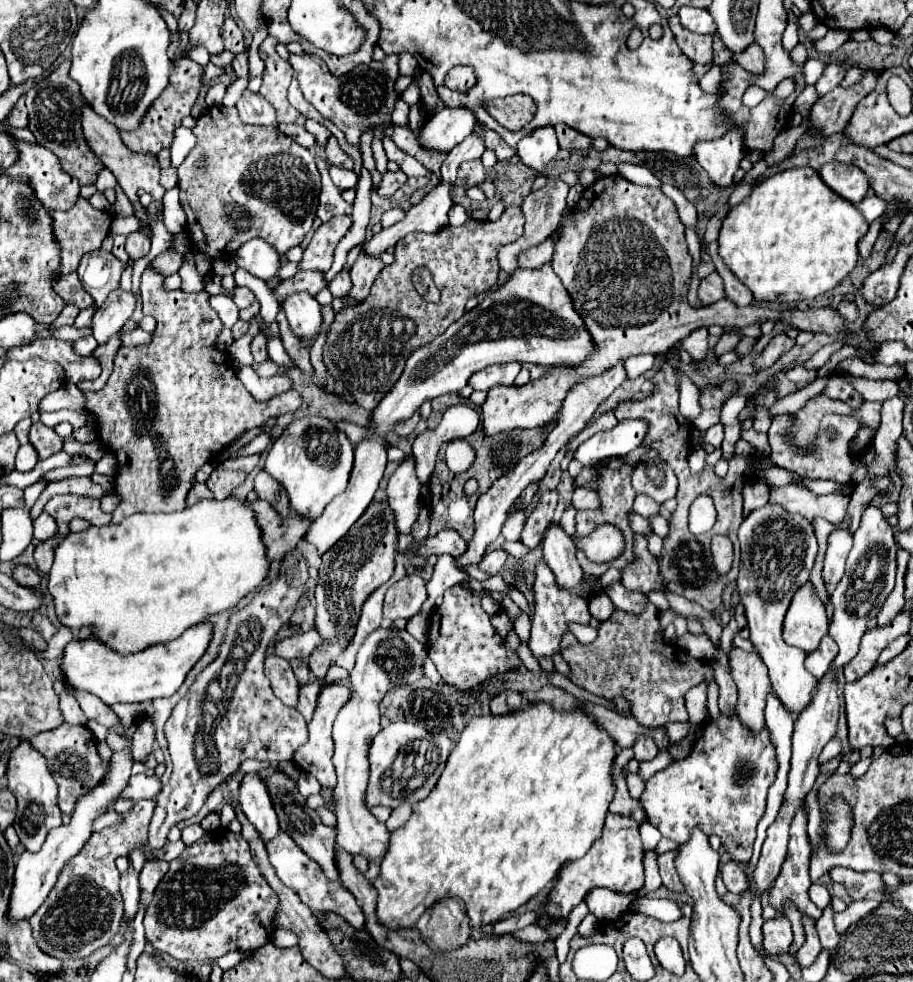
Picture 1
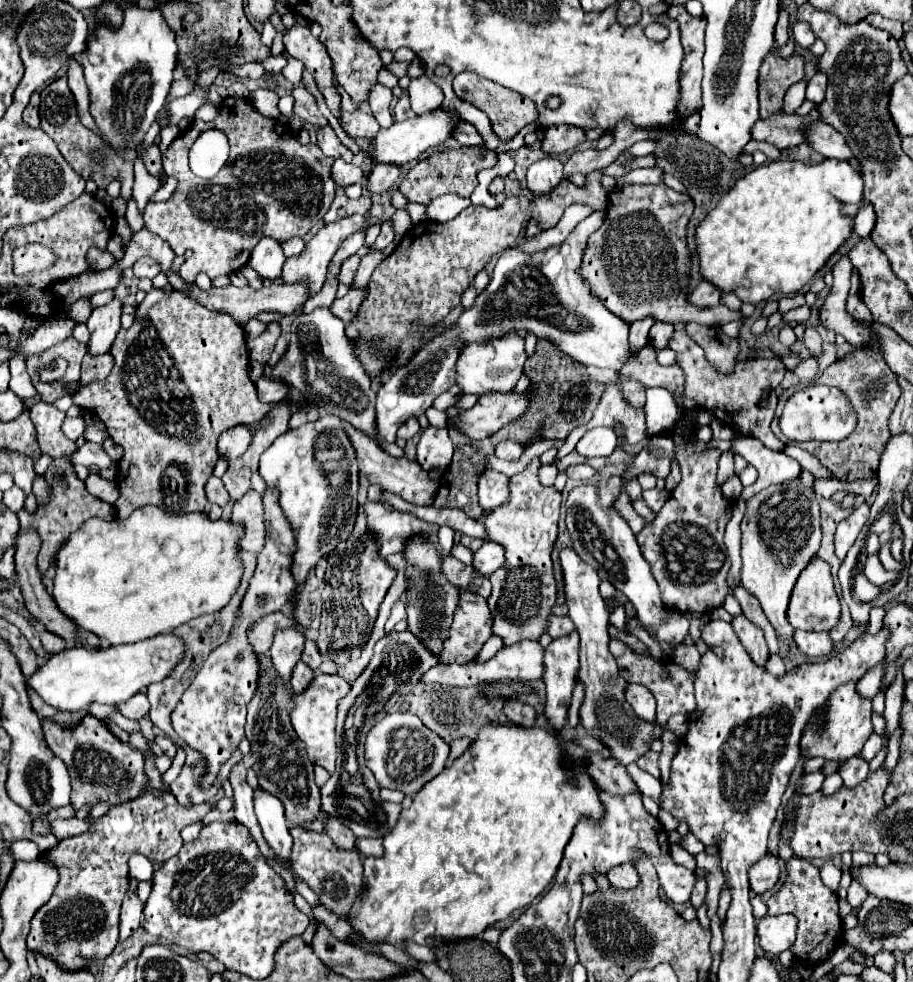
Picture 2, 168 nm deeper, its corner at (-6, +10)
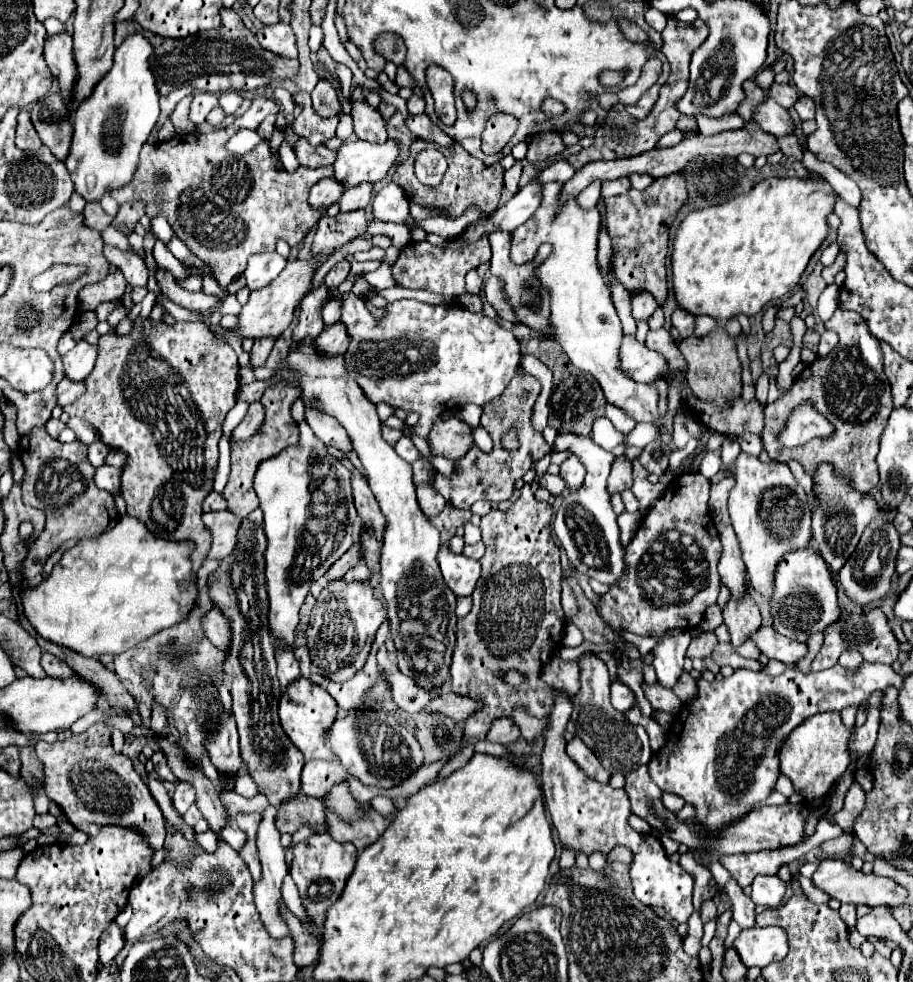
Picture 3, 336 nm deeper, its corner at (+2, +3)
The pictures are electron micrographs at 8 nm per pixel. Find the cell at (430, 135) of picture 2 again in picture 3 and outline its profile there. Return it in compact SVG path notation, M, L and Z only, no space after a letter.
M362 139L344 141L334 163L334 177L346 187L358 183L378 183L386 177L400 157L400 143L386 139L384 143L368 143Z

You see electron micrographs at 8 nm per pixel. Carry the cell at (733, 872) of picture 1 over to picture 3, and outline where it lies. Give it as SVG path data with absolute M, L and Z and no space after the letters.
M758 875L752 883L752 901L758 907L778 907L784 899L786 885L776 875Z

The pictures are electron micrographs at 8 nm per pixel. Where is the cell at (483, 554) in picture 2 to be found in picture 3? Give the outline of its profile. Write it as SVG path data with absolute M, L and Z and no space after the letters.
M440 547L438 563L444 575L444 583L456 595L472 595L476 581L480 579L480 561L464 555L454 555L448 547Z

